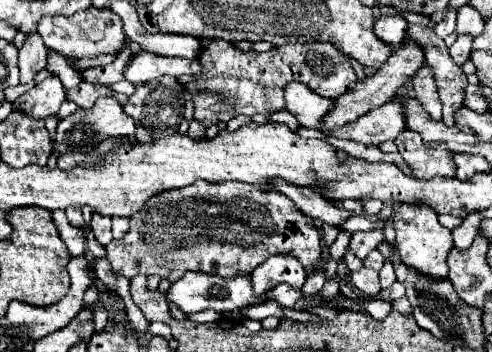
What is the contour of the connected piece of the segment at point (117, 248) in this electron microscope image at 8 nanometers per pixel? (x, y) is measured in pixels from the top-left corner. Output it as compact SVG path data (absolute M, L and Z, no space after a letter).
M194 183L190 187L172 189L158 193L148 199L142 211L130 217L130 229L122 239L114 239L106 245L106 259L112 263L112 269L118 275L132 279L134 275L156 275L168 279L170 283L178 281L186 271L204 271L218 277L236 277L250 275L254 267L264 263L272 255L292 253L302 267L312 273L320 265L322 237L314 227L312 217L304 215L292 199L278 191L258 191L248 183Z

